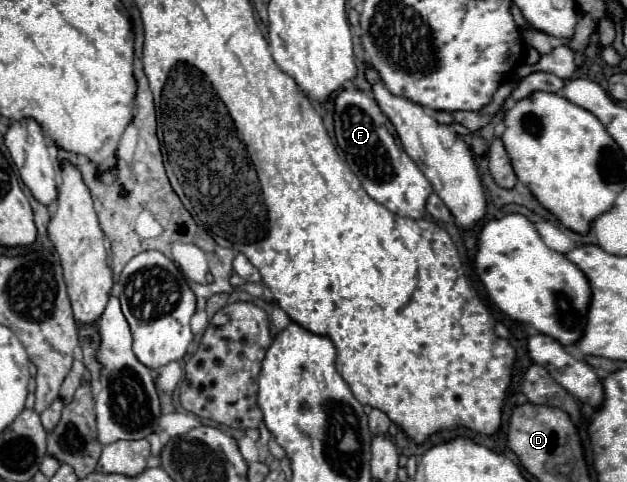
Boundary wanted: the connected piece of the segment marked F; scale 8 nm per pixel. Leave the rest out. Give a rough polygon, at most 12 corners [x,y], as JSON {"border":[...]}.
{"border":[[335,97],[335,137],[363,189],[421,219],[433,193],[375,97]]}

